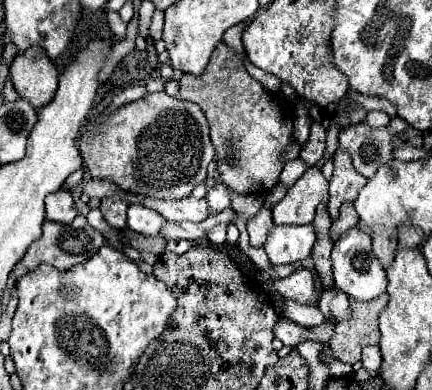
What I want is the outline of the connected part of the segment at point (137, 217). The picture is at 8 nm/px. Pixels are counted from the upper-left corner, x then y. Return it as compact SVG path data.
M132 204L128 206L128 228L136 234L142 236L156 236L162 228L164 220L162 216L158 216L158 212L146 208L146 206L138 206Z

